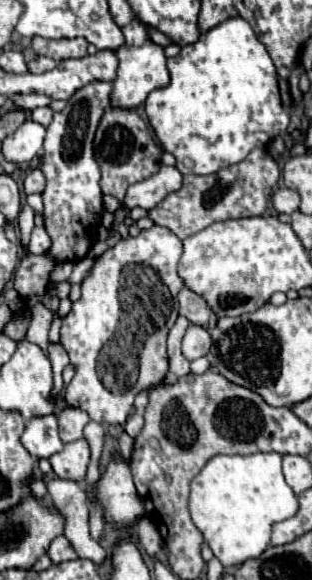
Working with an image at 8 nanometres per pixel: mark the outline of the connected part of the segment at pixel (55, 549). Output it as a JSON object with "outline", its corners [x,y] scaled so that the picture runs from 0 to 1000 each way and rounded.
{"outline":[[[186,924],[186,928],[160,938],[154,959],[160,959],[160,966],[167,966],[173,972],[192,972],[192,969],[250,962],[250,955],[237,955],[237,945],[224,941],[224,934],[218,934],[205,924]]]}

